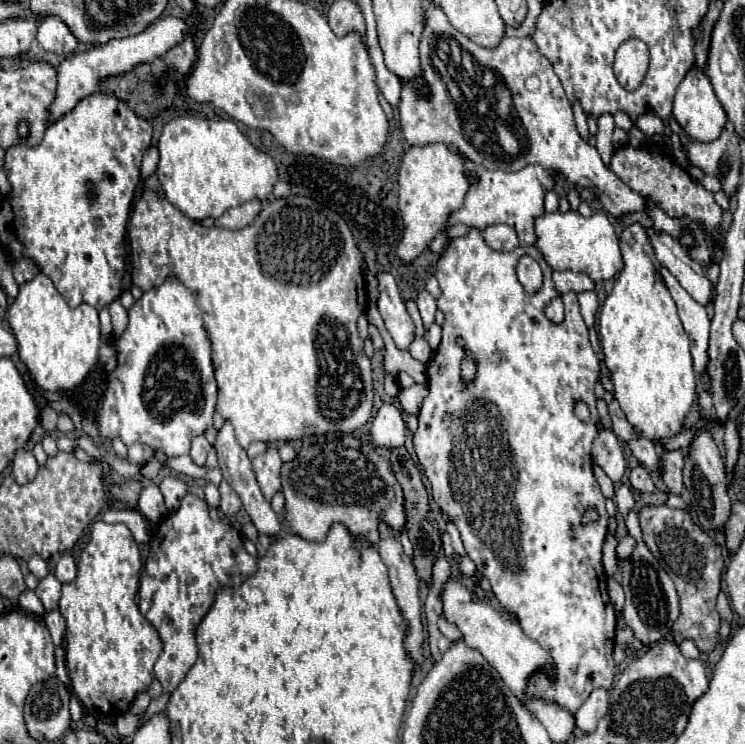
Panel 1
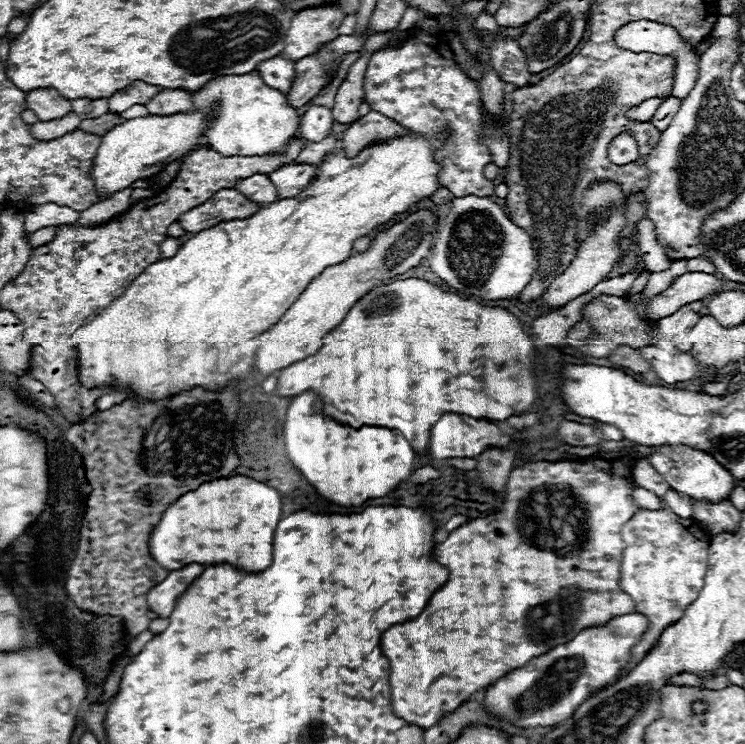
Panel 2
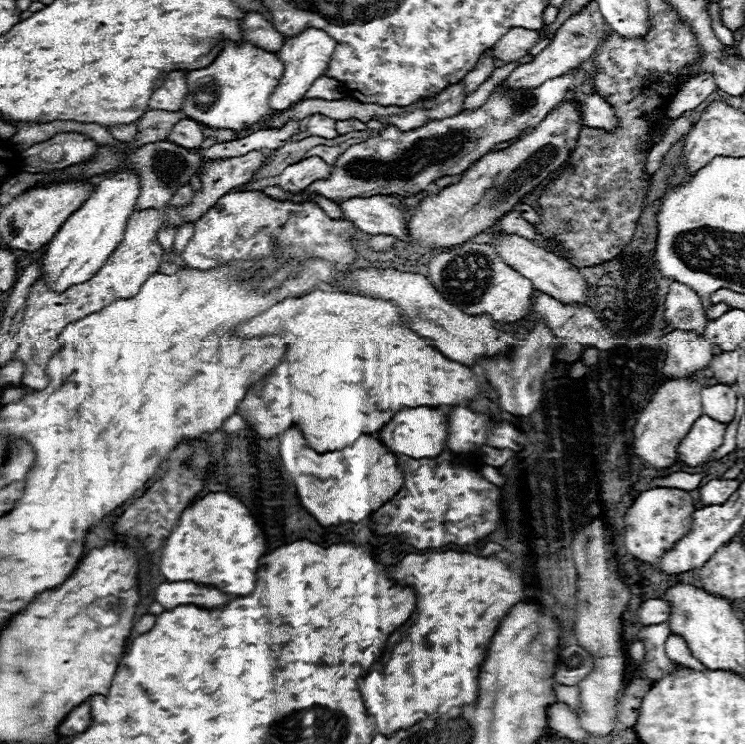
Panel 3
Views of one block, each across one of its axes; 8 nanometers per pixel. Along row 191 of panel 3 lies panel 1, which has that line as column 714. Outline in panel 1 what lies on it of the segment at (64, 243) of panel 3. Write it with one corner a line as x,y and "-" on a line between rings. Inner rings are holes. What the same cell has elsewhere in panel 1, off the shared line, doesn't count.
694,66
686,74
686,78
680,82
680,86
676,90
676,96
674,96
672,116
682,126
682,130
696,142
712,142
720,136
728,118
726,118
726,112
724,112
722,104
718,102
714,90
712,90
712,84
710,84
708,76
698,66

